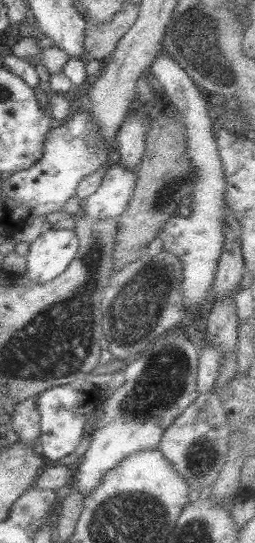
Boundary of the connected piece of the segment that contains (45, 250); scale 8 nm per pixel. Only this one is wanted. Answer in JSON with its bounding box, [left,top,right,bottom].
[24,227,79,284]

